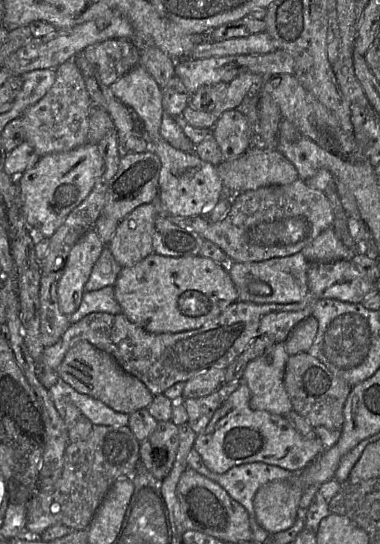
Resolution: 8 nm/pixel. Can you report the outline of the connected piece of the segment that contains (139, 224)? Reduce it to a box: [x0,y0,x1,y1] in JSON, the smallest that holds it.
[107,201,157,268]

